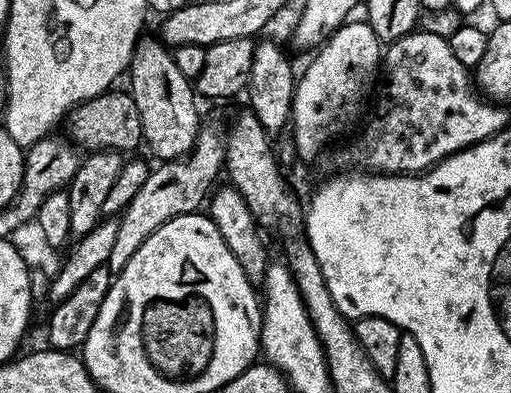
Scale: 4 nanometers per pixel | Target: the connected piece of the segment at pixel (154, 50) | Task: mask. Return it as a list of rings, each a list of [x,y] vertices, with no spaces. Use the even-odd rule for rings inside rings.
[[[142,38],[133,48],[133,59],[127,68],[127,90],[139,109],[143,121],[143,143],[157,161],[184,159],[195,145],[203,118],[197,112],[198,96],[194,84],[175,65],[170,48],[156,38]],[[154,39],[154,40],[153,40]]]

